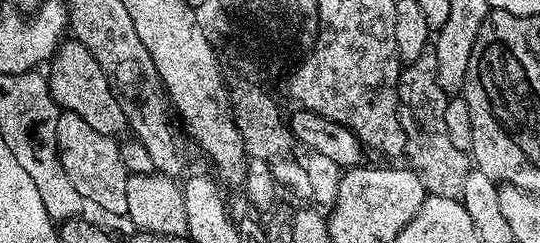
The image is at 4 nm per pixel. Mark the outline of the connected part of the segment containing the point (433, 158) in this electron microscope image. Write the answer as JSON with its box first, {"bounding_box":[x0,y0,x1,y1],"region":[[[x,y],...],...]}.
{"bounding_box":[399,70,473,199],"region":[[[431,70],[431,73],[427,73],[427,75],[433,75],[427,87],[423,87],[423,85],[421,85],[421,89],[415,87],[413,95],[407,95],[407,97],[399,95],[400,106],[404,111],[401,118],[408,136],[411,136],[407,150],[407,157],[411,159],[409,165],[420,177],[428,194],[459,199],[465,179],[472,170],[473,160],[466,150],[457,147],[447,131],[444,114],[448,100],[441,99],[443,90],[439,84],[437,70]]]}

